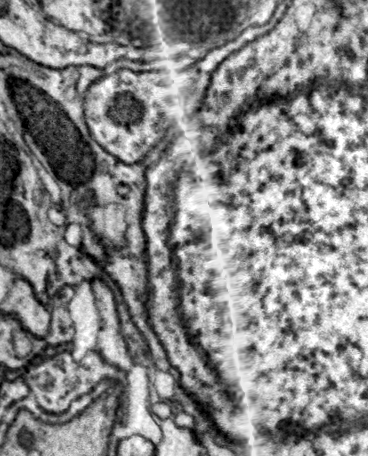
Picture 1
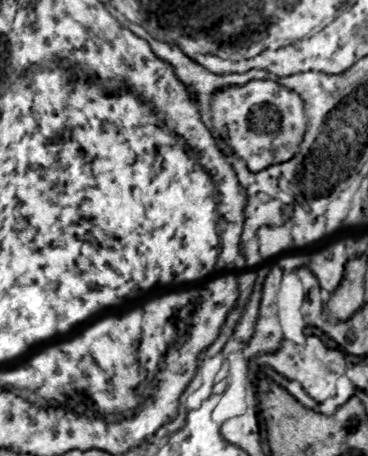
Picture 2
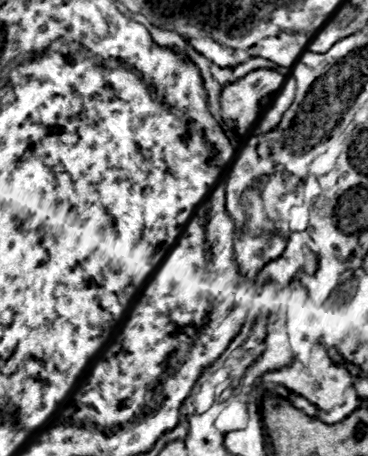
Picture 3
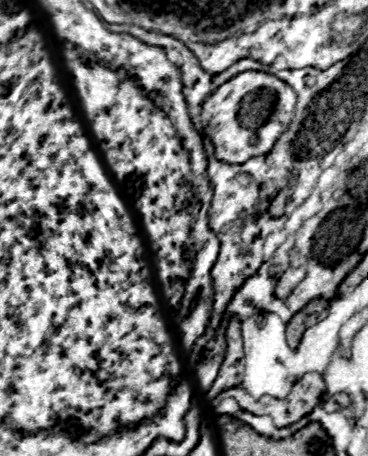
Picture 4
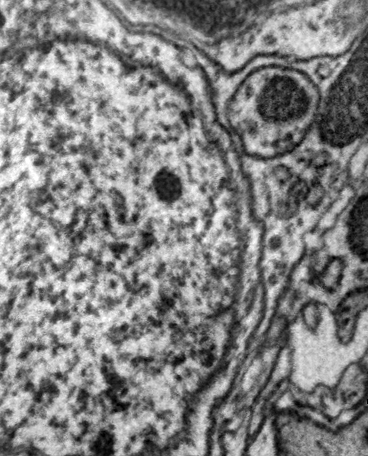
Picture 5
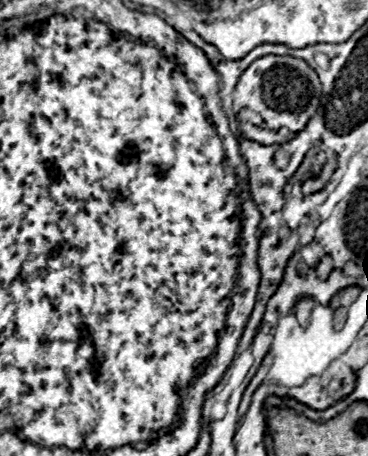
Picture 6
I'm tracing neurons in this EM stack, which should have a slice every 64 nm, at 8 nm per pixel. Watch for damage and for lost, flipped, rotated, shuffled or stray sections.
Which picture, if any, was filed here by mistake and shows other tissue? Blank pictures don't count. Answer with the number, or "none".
none

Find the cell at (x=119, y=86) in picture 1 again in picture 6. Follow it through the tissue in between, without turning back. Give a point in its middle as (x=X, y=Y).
(x=278, y=95)

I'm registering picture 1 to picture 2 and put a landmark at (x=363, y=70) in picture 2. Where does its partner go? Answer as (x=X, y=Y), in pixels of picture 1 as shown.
(x=15, y=61)

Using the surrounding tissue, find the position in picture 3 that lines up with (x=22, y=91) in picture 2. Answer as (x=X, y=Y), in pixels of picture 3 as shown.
(x=19, y=85)

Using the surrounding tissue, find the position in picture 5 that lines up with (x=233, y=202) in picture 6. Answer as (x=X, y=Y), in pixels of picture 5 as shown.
(x=241, y=215)

